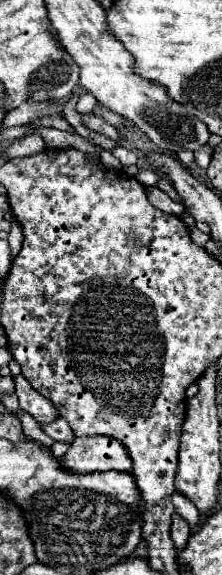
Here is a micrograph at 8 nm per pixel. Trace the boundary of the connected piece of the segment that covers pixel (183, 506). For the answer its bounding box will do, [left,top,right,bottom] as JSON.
[173,492,199,528]

